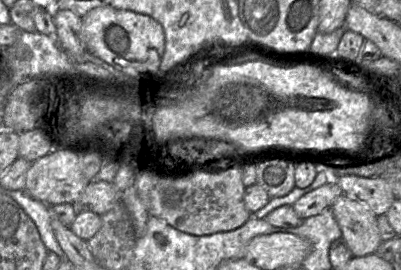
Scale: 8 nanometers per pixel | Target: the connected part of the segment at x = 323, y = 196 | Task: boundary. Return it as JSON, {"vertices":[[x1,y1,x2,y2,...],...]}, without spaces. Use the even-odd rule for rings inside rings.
{"vertices":[[331,181,303,195,292,206,300,218,306,219,319,214,326,207,331,207,341,195,341,188]]}

